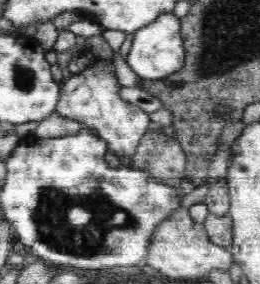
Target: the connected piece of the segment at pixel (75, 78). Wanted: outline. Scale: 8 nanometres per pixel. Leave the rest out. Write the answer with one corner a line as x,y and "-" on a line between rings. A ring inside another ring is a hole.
101,62
91,64
83,72
73,74
73,76
67,78
63,88
60,88
56,113
58,116
72,118
80,124
85,124
89,130
97,132
98,137
108,144
109,152
120,157
123,162
128,162
142,134
145,134
149,128
151,119
149,119
149,113
126,102
125,98
121,98
120,91
121,84
117,82
113,70
109,70

